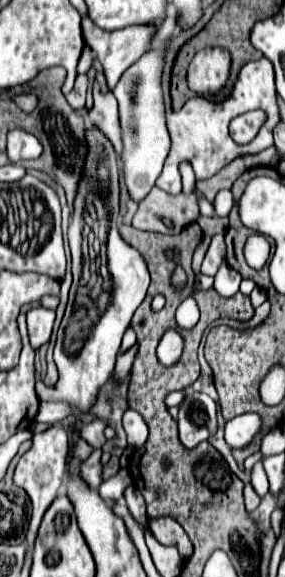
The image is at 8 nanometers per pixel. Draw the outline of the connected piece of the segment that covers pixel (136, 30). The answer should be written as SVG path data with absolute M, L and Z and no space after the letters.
M84 16L84 18L82 18L82 30L84 30L86 44L96 52L96 58L102 62L110 90L112 90L114 84L120 80L120 76L122 76L144 52L150 52L150 50L152 50L152 40L154 40L154 36L156 36L158 26L160 26L160 24L140 24L140 26L126 26L126 28L122 28L122 30L106 32L106 30L94 26L94 22L90 20L90 16Z

